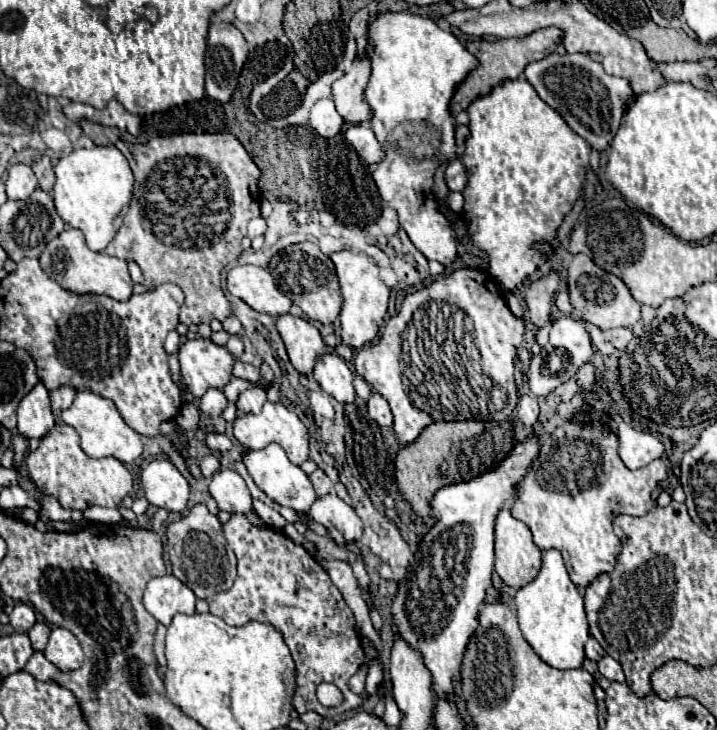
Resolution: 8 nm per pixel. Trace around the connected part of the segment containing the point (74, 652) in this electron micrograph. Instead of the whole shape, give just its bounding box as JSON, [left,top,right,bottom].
[44,627,84,671]

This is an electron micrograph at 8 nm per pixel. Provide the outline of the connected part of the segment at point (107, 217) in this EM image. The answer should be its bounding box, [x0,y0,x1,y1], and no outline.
[52,145,134,251]

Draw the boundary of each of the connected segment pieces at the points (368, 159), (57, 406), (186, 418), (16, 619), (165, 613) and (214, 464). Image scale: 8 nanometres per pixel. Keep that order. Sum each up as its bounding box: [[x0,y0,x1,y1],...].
[[344,125,384,165],[50,385,76,415],[175,403,200,430],[10,603,36,633],[144,575,196,625],[200,455,220,479]]

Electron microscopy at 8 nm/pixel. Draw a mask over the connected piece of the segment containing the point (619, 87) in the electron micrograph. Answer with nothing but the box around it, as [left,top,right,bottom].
[524,53,634,151]

